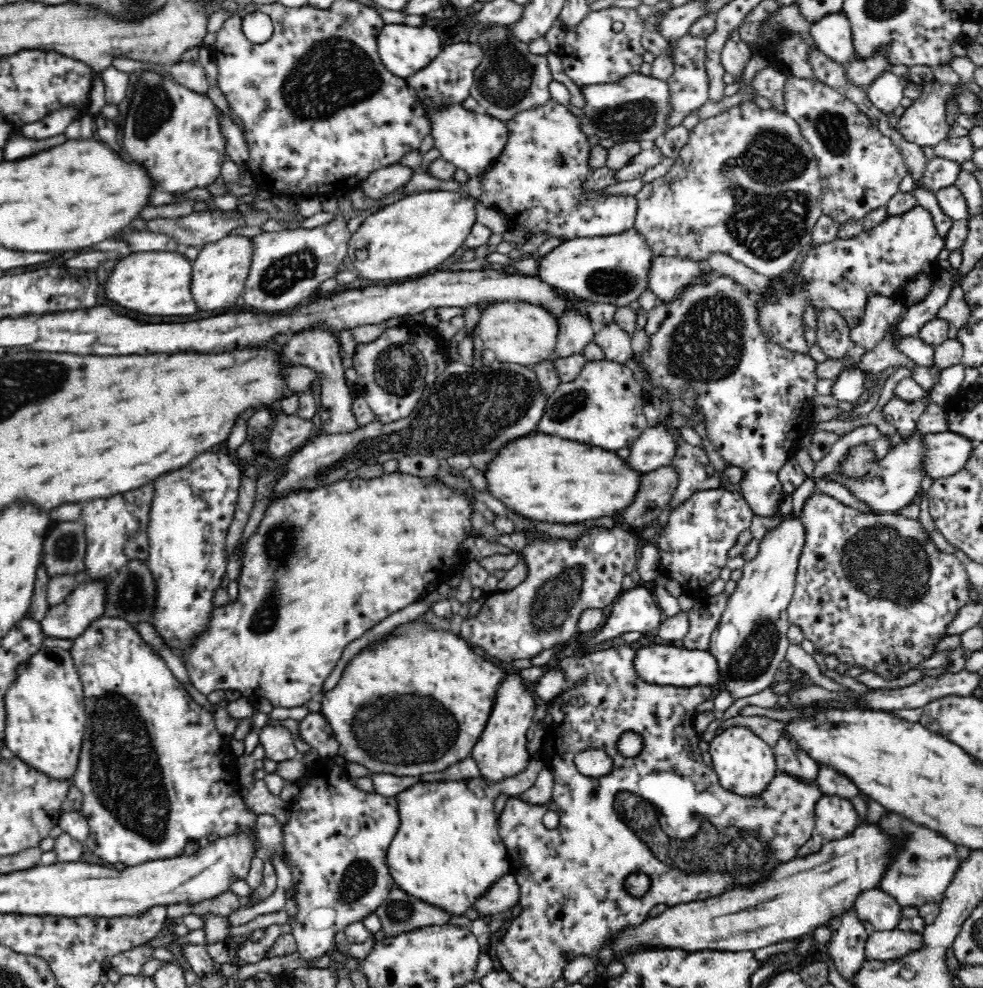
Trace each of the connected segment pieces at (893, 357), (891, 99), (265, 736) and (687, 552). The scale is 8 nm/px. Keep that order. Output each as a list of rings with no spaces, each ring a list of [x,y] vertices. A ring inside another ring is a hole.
[[[898,322],[887,332],[884,339],[872,350],[862,356],[858,369],[865,374],[880,373],[888,367],[904,367],[912,370],[916,363],[897,350],[894,345],[894,331],[898,330]]]
[[[886,70],[880,73],[867,88],[867,95],[870,101],[884,113],[894,111],[904,98],[905,85],[900,82],[892,71]]]
[[[266,724],[258,732],[259,742],[264,746],[265,758],[279,763],[298,757],[291,733],[286,727]]]
[[[721,486],[694,493],[669,514],[667,524],[659,529],[656,537],[664,576],[678,582],[683,589],[682,594],[701,596],[714,580],[720,578],[720,571],[722,568],[726,568],[729,559],[728,550],[737,543],[736,540],[738,540],[740,532],[750,528],[753,515],[753,510],[737,488],[736,491],[728,491]]]

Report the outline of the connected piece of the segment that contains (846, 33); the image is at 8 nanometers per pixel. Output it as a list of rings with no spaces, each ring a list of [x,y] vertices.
[[[842,12],[824,15],[811,24],[810,34],[814,48],[840,64],[854,61],[854,47],[848,17]]]

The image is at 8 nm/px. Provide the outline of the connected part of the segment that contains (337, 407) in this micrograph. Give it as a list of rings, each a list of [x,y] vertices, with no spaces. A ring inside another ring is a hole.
[[[312,328],[304,330],[285,339],[288,348],[284,350],[284,360],[290,364],[304,365],[315,371],[316,377],[320,378],[322,394],[317,416],[317,425],[328,433],[349,433],[355,431],[359,424],[352,412],[352,400],[354,392],[346,385],[344,380],[345,369],[342,366],[342,349],[338,336],[332,330],[325,328]]]

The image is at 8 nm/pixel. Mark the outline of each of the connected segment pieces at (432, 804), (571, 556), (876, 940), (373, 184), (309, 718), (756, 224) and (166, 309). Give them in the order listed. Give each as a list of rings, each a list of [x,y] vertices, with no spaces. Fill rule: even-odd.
[[[538,758],[531,759],[521,773],[496,782],[486,781],[484,777],[480,776],[459,781],[416,783],[399,792],[395,797],[398,804],[398,815],[400,815],[400,827],[386,856],[389,872],[396,887],[424,902],[438,905],[452,915],[473,916],[473,902],[479,899],[484,892],[488,892],[511,870],[507,849],[499,836],[494,802],[500,794],[515,796],[532,788],[541,764],[542,762]],[[478,788],[484,790],[484,796],[481,798],[476,794]]]
[[[618,526],[588,528],[575,540],[542,533],[541,537],[532,539],[520,552],[520,557],[527,564],[526,578],[506,593],[498,590],[486,594],[482,608],[474,616],[464,619],[459,630],[460,636],[470,645],[484,648],[486,654],[499,664],[510,664],[522,658],[532,659],[546,648],[567,642],[576,637],[577,624],[584,610],[604,609],[617,602],[623,592],[621,584],[624,576],[636,572],[639,559],[636,545],[637,539],[633,533]]]
[[[883,930],[869,934],[865,947],[866,960],[892,961],[925,948],[922,933],[907,930]]]
[[[394,163],[369,174],[360,182],[359,187],[368,197],[380,200],[387,194],[393,194],[404,184],[408,184],[414,173],[412,167],[402,165],[402,163]]]
[[[321,712],[308,713],[299,723],[298,734],[321,758],[339,755],[338,741]]]
[[[744,101],[739,105],[729,108],[713,117],[699,119],[698,125],[692,128],[688,142],[680,150],[678,158],[674,159],[674,164],[670,170],[662,177],[653,182],[645,183],[642,189],[634,196],[638,203],[638,212],[634,229],[642,234],[646,243],[650,246],[650,251],[654,256],[671,256],[680,258],[690,258],[692,261],[706,261],[710,253],[720,252],[730,255],[732,258],[742,262],[757,273],[767,276],[769,279],[777,278],[778,275],[785,273],[791,268],[792,263],[800,252],[806,250],[808,242],[812,240],[812,230],[818,222],[818,218],[824,214],[820,198],[826,189],[825,182],[822,180],[820,169],[818,169],[818,159],[814,157],[814,151],[806,137],[802,137],[799,125],[788,113],[780,113],[772,107],[764,110],[759,108],[755,101]]]
[[[180,251],[134,252],[118,260],[105,284],[107,298],[150,316],[190,316],[198,305],[190,292],[192,263]]]

